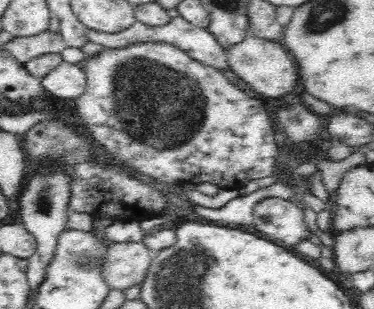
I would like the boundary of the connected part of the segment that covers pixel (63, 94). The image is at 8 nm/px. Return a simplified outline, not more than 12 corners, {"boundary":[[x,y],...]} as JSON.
{"boundary":[[62,62],[40,78],[43,89],[76,100],[86,90],[82,68]]}

